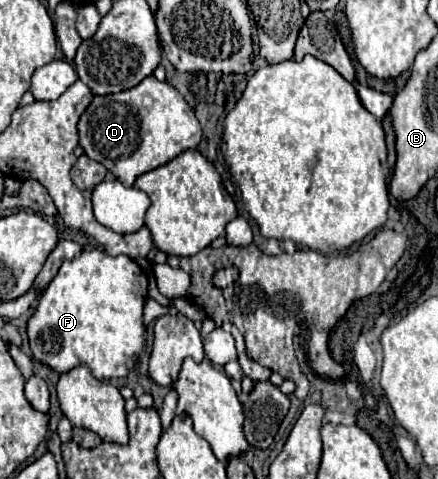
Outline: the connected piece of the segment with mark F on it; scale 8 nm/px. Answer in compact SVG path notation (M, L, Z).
M83 250L75 260L63 262L27 320L27 336L33 360L59 374L85 364L97 380L127 376L135 368L139 352L145 344L143 306L147 300L147 284L147 276L141 266L123 254L109 256L101 250Z

